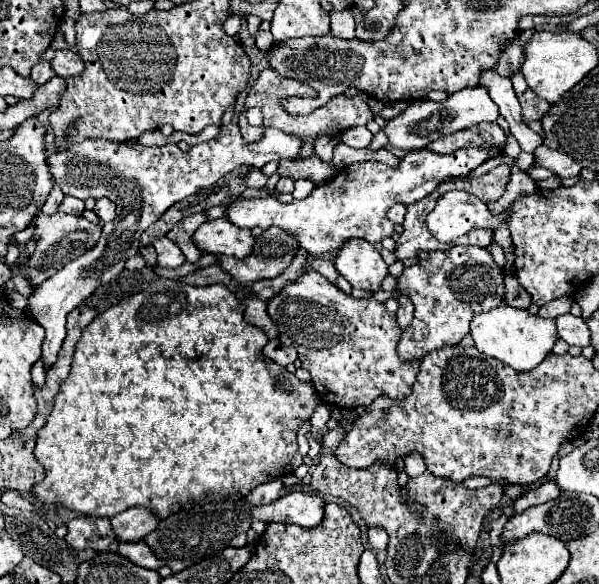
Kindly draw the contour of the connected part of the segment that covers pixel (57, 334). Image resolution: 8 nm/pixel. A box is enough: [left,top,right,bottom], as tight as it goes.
[28,124,300,368]

